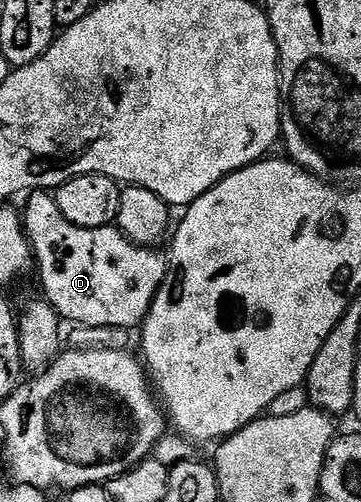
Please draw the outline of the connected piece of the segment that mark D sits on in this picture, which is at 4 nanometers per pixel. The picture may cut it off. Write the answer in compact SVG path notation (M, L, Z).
M39 190L29 197L24 210L24 227L30 247L34 250L36 276L42 279L45 299L49 300L54 311L63 321L83 324L86 328L134 328L137 329L146 319L148 310L166 277L167 257L158 250L134 250L122 252L122 248L101 231L93 228L77 228L60 214L53 195Z

